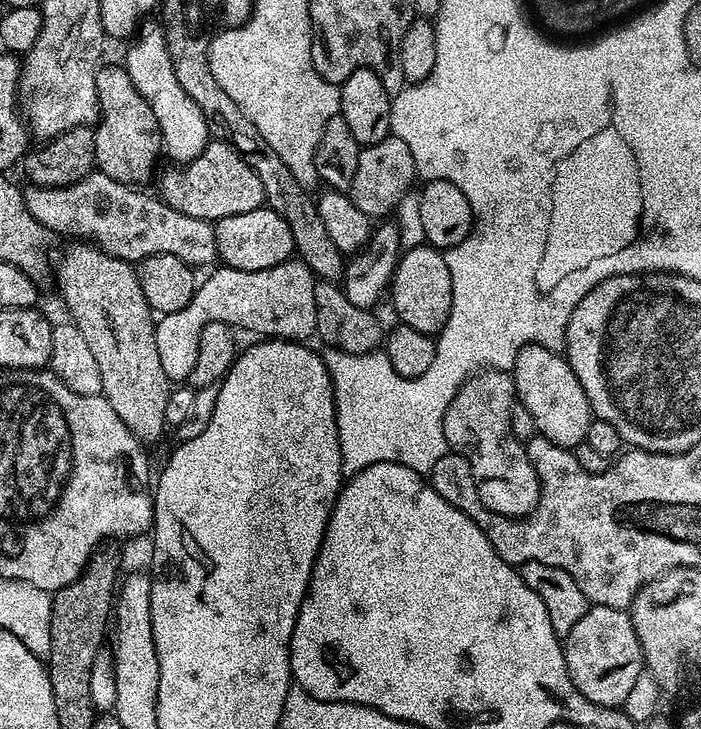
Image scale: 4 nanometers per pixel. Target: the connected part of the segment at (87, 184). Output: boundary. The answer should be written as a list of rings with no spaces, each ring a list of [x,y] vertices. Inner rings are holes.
[[[93,170],[86,178],[74,182],[65,188],[37,188],[28,186],[23,189],[24,201],[34,214],[34,218],[41,226],[48,229],[49,233],[65,232],[68,238],[83,238],[91,242],[103,252],[109,252],[120,260],[139,262],[154,254],[174,254],[174,258],[182,258],[182,262],[193,266],[208,264],[217,259],[216,230],[211,220],[190,218],[190,214],[182,214],[164,203],[163,199],[155,195],[147,196],[140,192],[139,187],[124,184],[121,180],[110,178],[106,173]]]

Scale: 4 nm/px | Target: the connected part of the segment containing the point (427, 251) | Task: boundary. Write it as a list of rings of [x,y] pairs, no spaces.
[[[420,242],[417,248],[412,248],[401,255],[396,263],[396,272],[392,276],[390,297],[396,307],[399,323],[414,326],[414,330],[422,330],[429,334],[438,334],[444,328],[452,305],[452,283],[450,270],[444,261],[441,249]]]

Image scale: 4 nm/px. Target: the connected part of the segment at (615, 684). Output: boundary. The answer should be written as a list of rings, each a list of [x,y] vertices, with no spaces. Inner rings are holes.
[[[589,607],[588,612],[578,621],[578,626],[570,630],[568,636],[563,637],[562,647],[566,658],[566,670],[570,674],[570,682],[590,702],[603,708],[620,708],[626,702],[626,694],[638,682],[640,673],[645,671],[642,646],[638,642],[638,634],[632,625],[632,617],[622,608]]]

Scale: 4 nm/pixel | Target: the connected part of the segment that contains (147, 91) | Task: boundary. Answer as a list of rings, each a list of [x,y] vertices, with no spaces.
[[[156,22],[148,23],[139,25],[138,35],[131,41],[133,44],[122,60],[122,67],[134,82],[138,94],[142,94],[144,101],[152,107],[152,113],[160,127],[163,155],[168,155],[172,159],[169,161],[183,166],[198,158],[198,154],[202,154],[210,142],[206,118],[202,118],[202,110],[198,110],[198,105],[192,101],[190,94],[186,94],[186,90],[182,90],[182,85],[178,83],[178,78],[174,78],[163,27]]]

